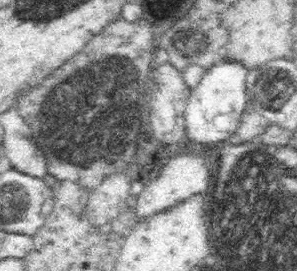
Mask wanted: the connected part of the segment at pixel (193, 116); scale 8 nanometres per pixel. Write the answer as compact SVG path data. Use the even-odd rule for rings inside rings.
M237 59L216 60L204 71L198 84L191 88L187 101L186 127L191 132L193 140L211 144L213 140L234 138L234 132L239 126L241 116L248 101L248 67Z

